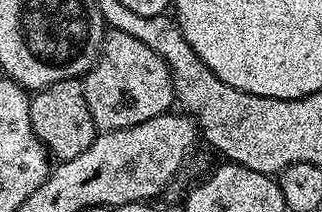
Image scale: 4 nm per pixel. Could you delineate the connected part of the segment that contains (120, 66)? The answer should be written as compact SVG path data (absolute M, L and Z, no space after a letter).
M110 29L106 33L101 55L83 81L87 108L101 132L143 124L143 120L170 113L175 102L173 77L165 61L155 56L147 44L135 40L135 36L127 36L122 30Z

